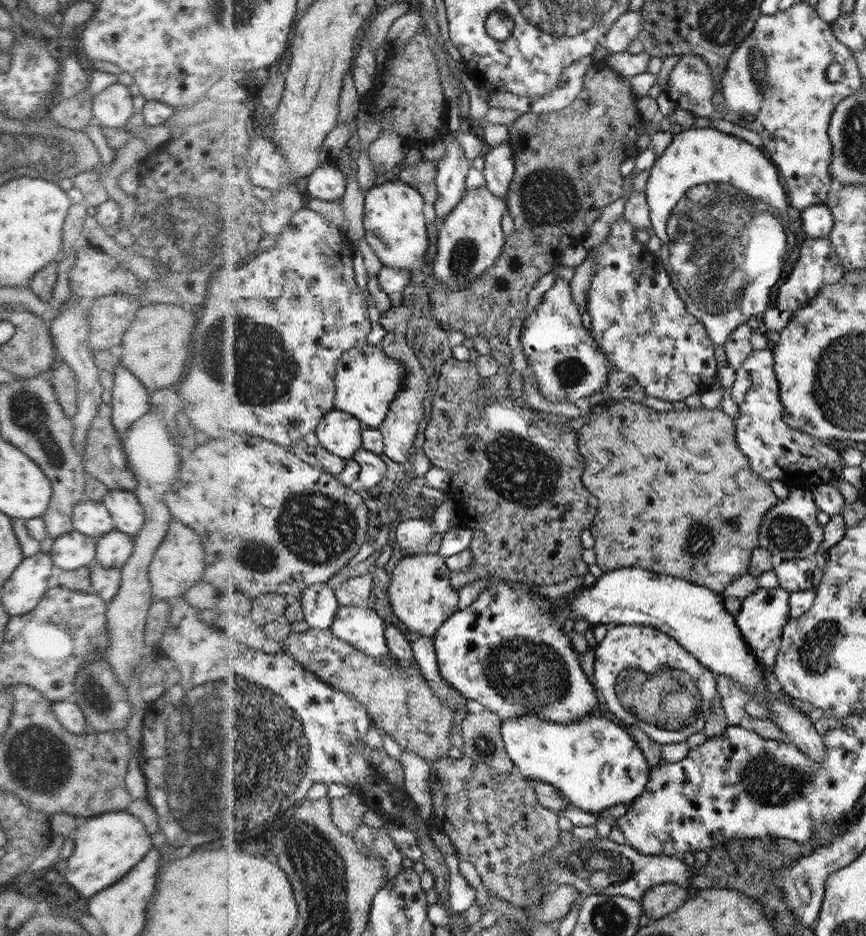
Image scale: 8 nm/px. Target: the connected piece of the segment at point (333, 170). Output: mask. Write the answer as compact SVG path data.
M335 164L324 165L305 181L304 190L316 198L334 202L342 200L348 190L345 172Z

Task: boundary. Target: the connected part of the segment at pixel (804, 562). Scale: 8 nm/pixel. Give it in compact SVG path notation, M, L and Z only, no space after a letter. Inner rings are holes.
M815 556L796 560L777 560L774 567L778 574L779 586L790 592L816 590L824 580L824 569Z

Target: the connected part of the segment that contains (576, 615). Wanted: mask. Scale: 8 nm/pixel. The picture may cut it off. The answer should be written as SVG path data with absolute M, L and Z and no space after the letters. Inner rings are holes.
M622 567L604 573L591 587L582 587L574 593L571 598L566 595L563 603L562 600L559 604L554 603L552 615L558 615L560 623L574 618L575 622L583 620L594 625L646 625L668 633L716 675L722 674L738 682L744 692L770 712L769 719L780 726L786 740L800 747L805 756L815 762L825 760L822 735L810 723L807 712L794 708L792 696L784 689L778 692L770 690L762 665L748 647L744 634L740 633L736 619L724 607L723 595L703 584L636 567Z

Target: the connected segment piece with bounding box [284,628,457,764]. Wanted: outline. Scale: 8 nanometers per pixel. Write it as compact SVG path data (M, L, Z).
M332 629L289 632L284 650L296 655L304 667L314 671L322 681L356 695L356 699L366 705L374 728L390 734L402 749L420 754L431 764L449 757L455 739L452 738L455 731L452 728L457 726L456 710L444 704L417 665L401 665L396 658L372 656L338 637Z

